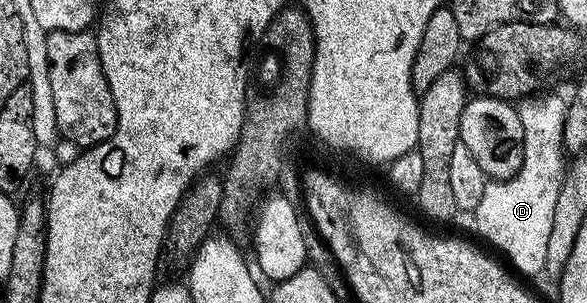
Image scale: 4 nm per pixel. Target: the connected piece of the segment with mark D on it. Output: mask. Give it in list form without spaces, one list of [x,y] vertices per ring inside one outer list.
[[[544,95],[533,96],[519,106],[524,136],[522,167],[505,181],[489,180],[484,198],[479,201],[474,214],[477,231],[497,249],[497,254],[505,253],[526,275],[540,275],[545,270],[554,207],[566,168],[563,145],[563,124],[567,117],[565,98],[540,96]]]

